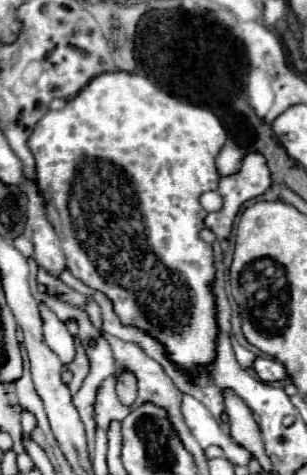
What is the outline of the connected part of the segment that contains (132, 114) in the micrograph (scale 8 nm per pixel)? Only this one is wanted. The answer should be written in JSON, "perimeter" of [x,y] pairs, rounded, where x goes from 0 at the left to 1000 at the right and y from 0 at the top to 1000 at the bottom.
{"perimeter":[[[368,149],[368,154],[329,154],[303,162],[238,208],[218,213],[218,221],[192,234],[160,234],[147,246],[121,259],[107,284],[94,288],[94,314],[114,326],[121,339],[121,385],[140,402],[140,415],[153,423],[153,448],[160,465],[173,469],[212,541],[218,541],[218,566],[277,592],[290,604],[336,613],[375,642],[375,659],[394,667],[407,684],[446,684],[485,705],[511,709],[531,726],[544,747],[596,777],[609,777],[622,789],[642,785],[648,768],[674,768],[700,752],[700,705],[707,705],[707,680],[700,680],[700,625],[687,613],[687,592],[700,579],[694,562],[694,524],[681,512],[668,512],[648,499],[648,486],[661,482],[661,461],[674,444],[648,432],[648,415],[661,402],[707,398],[713,368],[700,356],[700,331],[720,318],[720,309],[739,297],[739,280],[720,263],[720,255],[687,238],[681,229],[596,217],[557,200],[544,200],[518,179],[485,171],[466,158],[414,154],[414,149]]]}

